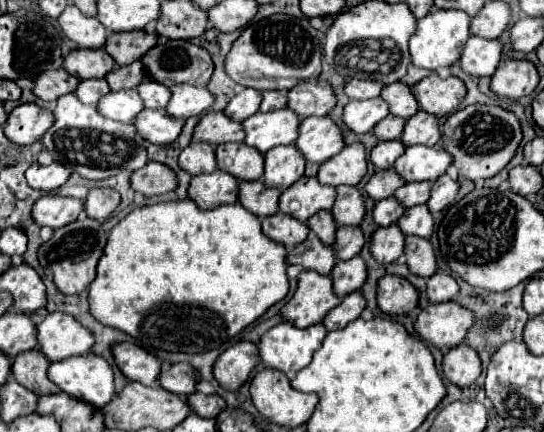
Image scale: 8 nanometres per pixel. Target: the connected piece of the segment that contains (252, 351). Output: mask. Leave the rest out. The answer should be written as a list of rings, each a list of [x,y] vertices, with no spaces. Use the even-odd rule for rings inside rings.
[[[236,342],[214,364],[214,376],[226,390],[238,390],[248,378],[254,366],[260,362],[260,352],[254,342]]]

